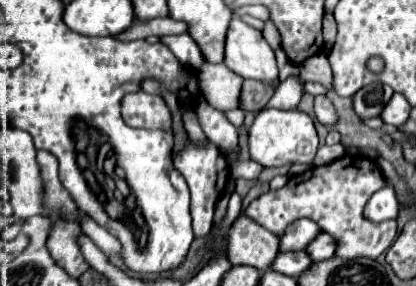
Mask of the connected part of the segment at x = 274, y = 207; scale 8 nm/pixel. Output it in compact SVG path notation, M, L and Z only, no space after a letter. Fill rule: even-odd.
M346 153L340 159L332 161L324 167L314 167L302 175L294 175L288 179L288 183L278 191L268 191L254 199L246 209L244 215L266 227L268 231L282 235L286 225L292 221L306 217L320 225L322 231L330 233L336 241L336 255L344 259L356 259L356 257L372 257L378 259L397 237L396 220L388 220L382 223L366 223L362 209L366 201L382 189L384 175L380 167L364 157L362 153ZM360 233L364 239L360 239ZM366 235L370 235L366 239Z

